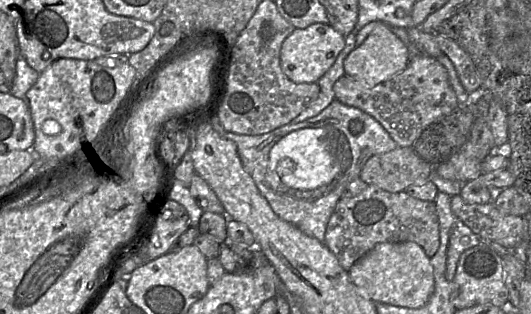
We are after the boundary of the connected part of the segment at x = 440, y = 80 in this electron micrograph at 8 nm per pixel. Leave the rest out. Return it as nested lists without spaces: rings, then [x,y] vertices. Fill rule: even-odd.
[[[427,54],[414,55],[403,71],[383,83],[368,87],[344,75],[335,82],[333,91],[337,101],[358,108],[378,121],[398,147],[412,147],[415,139],[430,124],[459,107],[446,69]]]

